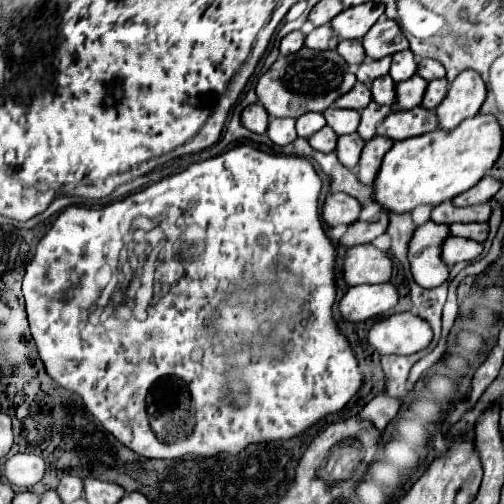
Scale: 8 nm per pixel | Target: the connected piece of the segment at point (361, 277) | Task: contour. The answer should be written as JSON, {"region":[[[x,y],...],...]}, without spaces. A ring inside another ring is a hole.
{"region":[[[355,245],[347,249],[341,261],[343,279],[347,285],[387,283],[391,279],[391,259],[373,245]]]}

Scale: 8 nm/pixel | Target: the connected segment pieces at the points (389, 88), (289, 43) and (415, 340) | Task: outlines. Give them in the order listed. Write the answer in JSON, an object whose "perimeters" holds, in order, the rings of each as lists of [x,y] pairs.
{"perimeters":[[[[383,75],[371,83],[373,101],[379,105],[395,103],[395,81],[389,75]]],[[[293,31],[293,33],[285,35],[285,37],[281,39],[281,45],[279,45],[281,55],[291,55],[291,53],[299,51],[299,49],[303,47],[303,39],[305,39],[305,37],[303,37],[299,31]]],[[[411,311],[379,319],[367,335],[369,345],[375,347],[379,355],[411,355],[425,349],[431,339],[431,327]]]]}

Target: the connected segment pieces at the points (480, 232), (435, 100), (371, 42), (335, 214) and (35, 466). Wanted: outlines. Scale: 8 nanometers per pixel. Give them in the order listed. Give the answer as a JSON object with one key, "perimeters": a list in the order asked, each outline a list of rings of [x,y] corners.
{"perimeters":[[[[453,223],[453,225],[449,225],[449,231],[451,231],[451,235],[483,243],[487,239],[489,225],[487,223]]],[[[447,79],[429,81],[421,107],[425,107],[425,109],[435,109],[435,105],[439,105],[439,101],[443,101],[443,97],[447,95],[447,89],[449,89],[449,81],[447,81]]],[[[385,19],[385,21],[377,21],[367,31],[367,35],[363,37],[363,47],[365,47],[367,57],[383,59],[387,55],[393,55],[393,53],[409,49],[409,41],[403,35],[403,31],[401,31],[397,21]]],[[[331,193],[331,195],[327,195],[327,199],[323,203],[323,221],[329,227],[349,225],[349,223],[357,221],[359,211],[361,211],[361,205],[355,197],[347,195],[347,193]]],[[[17,453],[11,459],[7,459],[3,477],[17,487],[33,487],[41,481],[45,473],[45,463],[39,455],[33,453]]]]}

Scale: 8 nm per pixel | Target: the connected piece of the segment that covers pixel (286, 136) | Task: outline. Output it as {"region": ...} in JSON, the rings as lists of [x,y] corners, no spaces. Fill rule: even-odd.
{"region":[[[271,119],[267,135],[275,145],[289,145],[297,137],[295,119]]]}

